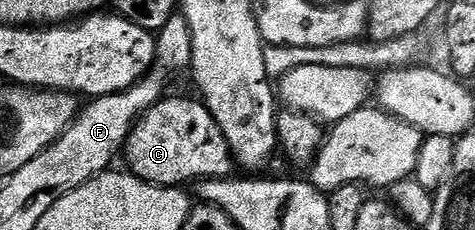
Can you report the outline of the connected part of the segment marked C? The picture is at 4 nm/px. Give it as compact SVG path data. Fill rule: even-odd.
M166 95L153 108L148 109L137 121L131 135L125 140L123 161L126 161L128 172L152 185L168 185L185 187L198 179L206 181L216 177L227 177L234 172L235 162L229 151L227 139L223 139L223 131L215 123L211 111L200 100L192 101L189 97L172 97Z

